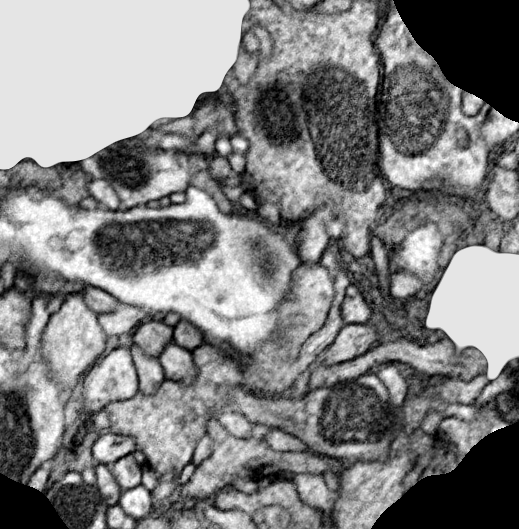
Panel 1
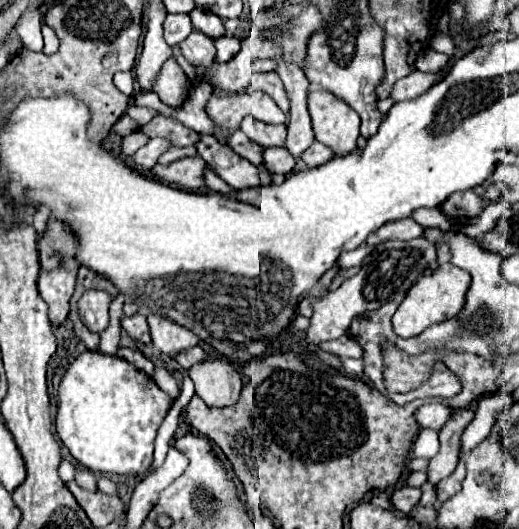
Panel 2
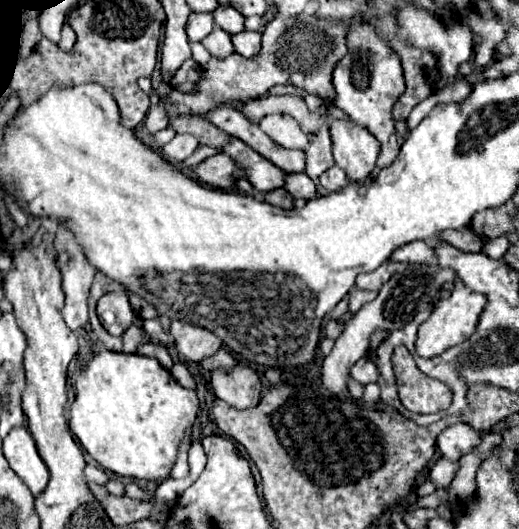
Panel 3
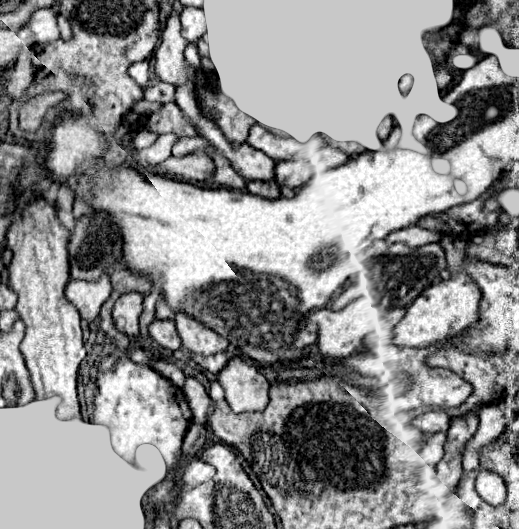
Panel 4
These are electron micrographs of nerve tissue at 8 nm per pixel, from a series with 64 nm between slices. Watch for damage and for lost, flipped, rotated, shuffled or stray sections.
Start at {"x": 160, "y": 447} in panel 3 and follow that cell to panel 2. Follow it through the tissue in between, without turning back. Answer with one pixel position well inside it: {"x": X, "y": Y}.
{"x": 108, "y": 411}

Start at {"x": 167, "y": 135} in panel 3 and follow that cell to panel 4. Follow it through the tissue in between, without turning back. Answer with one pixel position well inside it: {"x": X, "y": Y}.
{"x": 143, "y": 140}

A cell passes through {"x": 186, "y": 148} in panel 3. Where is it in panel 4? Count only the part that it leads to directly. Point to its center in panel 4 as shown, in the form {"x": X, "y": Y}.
{"x": 162, "y": 150}

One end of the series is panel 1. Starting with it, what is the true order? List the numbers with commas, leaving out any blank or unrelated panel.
1, 4, 2, 3

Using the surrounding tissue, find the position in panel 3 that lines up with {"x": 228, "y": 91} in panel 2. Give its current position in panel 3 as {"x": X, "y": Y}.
{"x": 250, "y": 91}

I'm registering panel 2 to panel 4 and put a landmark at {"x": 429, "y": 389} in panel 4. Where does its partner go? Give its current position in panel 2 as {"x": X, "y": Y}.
{"x": 423, "y": 382}

